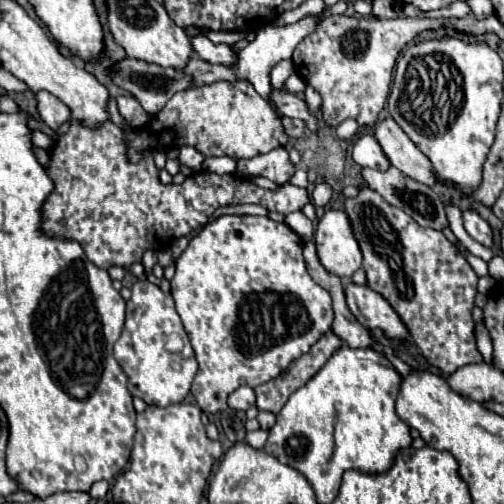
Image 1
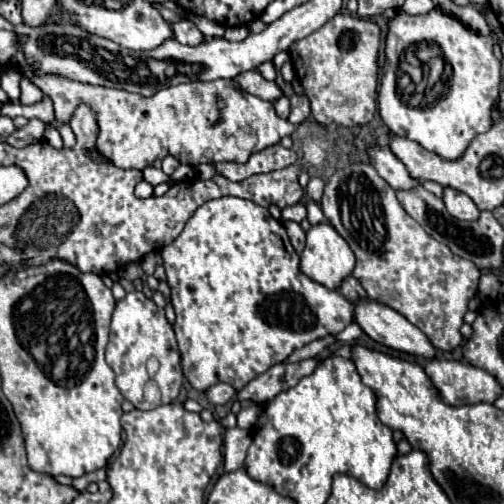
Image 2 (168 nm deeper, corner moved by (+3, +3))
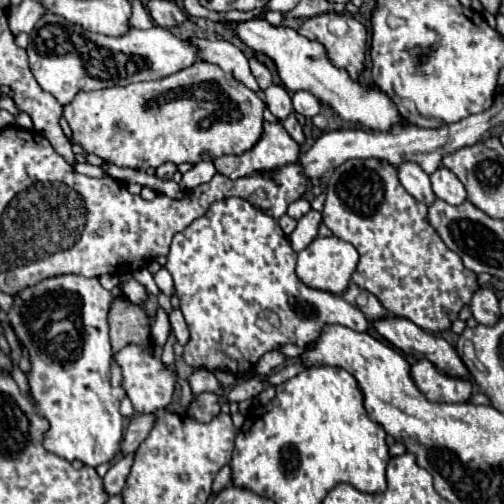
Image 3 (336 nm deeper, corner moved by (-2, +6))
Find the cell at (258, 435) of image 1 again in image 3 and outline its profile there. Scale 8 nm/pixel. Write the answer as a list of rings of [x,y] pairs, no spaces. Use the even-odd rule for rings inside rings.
[[[222,467],[222,469],[220,469],[220,473],[218,473],[218,475],[216,475],[216,479],[214,479],[212,495],[220,493],[222,489],[226,489],[226,487],[228,487],[228,483],[230,483],[230,467]]]

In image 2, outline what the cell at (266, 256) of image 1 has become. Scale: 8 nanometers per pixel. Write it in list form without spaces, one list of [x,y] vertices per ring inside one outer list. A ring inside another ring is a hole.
[[[225,196],[205,202],[185,224],[183,232],[161,250],[161,256],[171,288],[171,304],[177,316],[175,336],[183,374],[199,392],[219,382],[227,382],[235,390],[241,390],[273,364],[285,362],[293,350],[327,334],[339,334],[353,322],[353,304],[337,290],[329,290],[301,272],[301,260],[289,242],[285,226],[275,220],[267,208],[251,200]]]

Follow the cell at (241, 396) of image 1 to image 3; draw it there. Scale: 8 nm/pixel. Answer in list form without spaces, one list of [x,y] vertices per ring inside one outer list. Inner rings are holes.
[[[196,369],[190,377],[188,377],[188,385],[192,389],[192,395],[200,395],[204,391],[212,391],[212,393],[222,393],[220,383],[216,381],[216,377],[208,371],[208,369]]]

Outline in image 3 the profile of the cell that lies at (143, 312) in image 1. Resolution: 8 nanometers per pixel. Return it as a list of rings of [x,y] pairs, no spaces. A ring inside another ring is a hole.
[[[128,345],[126,349],[116,353],[116,363],[122,367],[122,375],[124,375],[122,387],[126,389],[126,395],[130,397],[136,413],[154,413],[172,403],[176,371],[174,371],[174,367],[164,367],[162,361],[152,355],[150,347]]]

